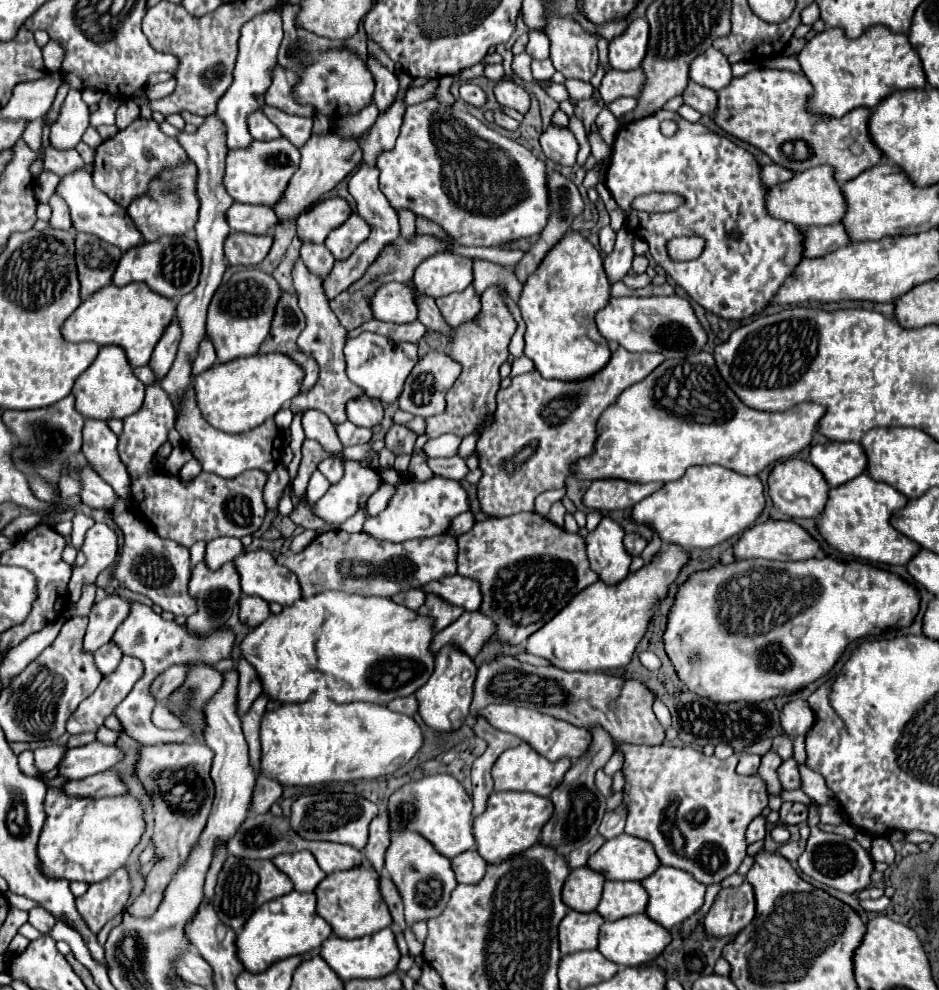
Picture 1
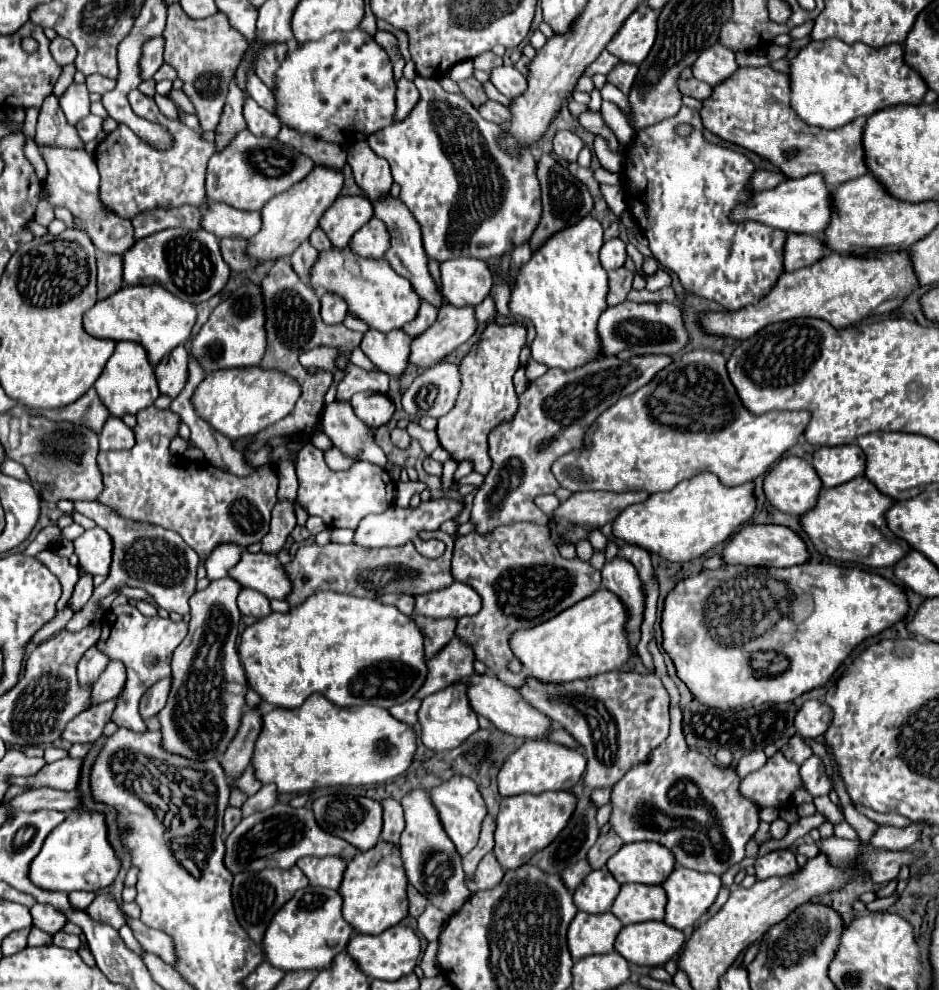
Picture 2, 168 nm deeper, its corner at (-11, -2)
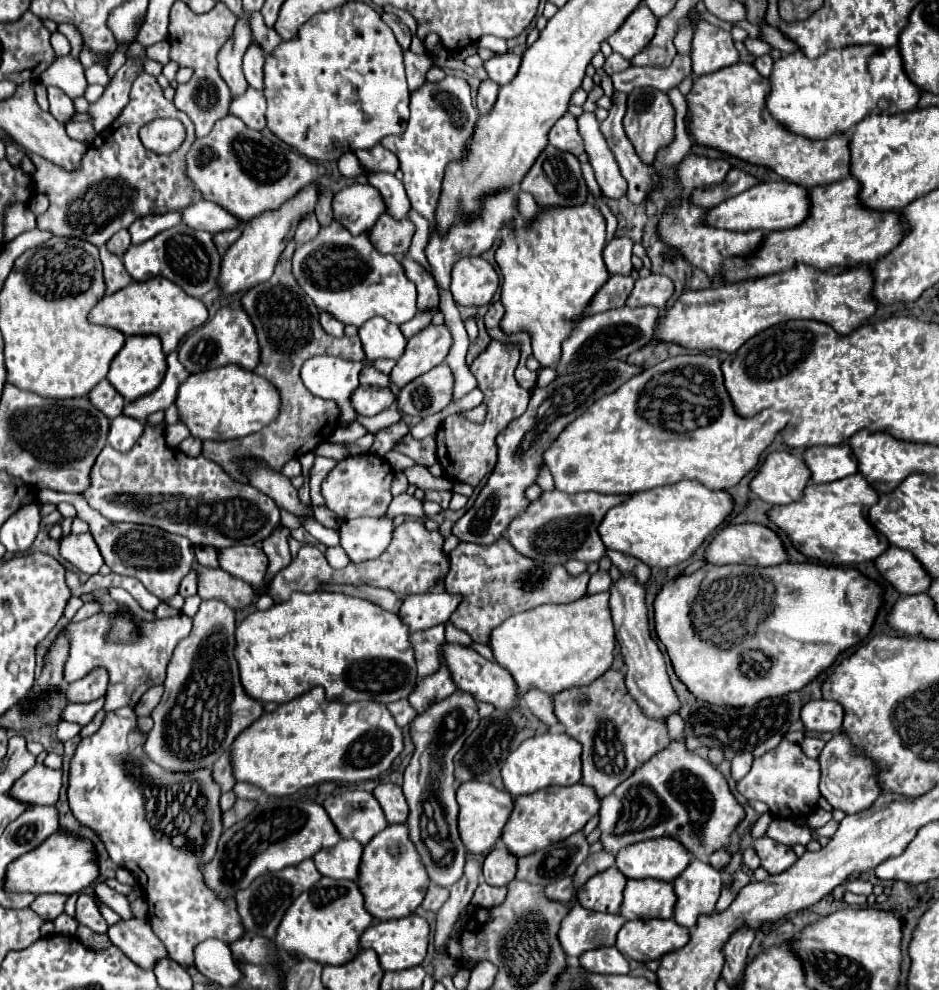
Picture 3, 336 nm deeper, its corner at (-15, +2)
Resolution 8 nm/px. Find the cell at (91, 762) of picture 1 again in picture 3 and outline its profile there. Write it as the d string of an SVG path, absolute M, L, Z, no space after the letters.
M35 764L27 770L15 786L11 786L9 796L15 796L27 806L53 806L61 790L61 770L51 770L43 764Z

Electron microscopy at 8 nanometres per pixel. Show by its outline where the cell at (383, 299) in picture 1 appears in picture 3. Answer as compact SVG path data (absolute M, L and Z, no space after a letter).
M333 220L329 226L321 226L319 234L311 242L305 242L303 246L299 246L293 252L291 262L293 262L295 280L299 282L303 292L315 302L315 306L319 310L331 314L333 318L337 318L343 324L353 324L359 328L369 318L383 316L385 320L399 326L417 314L415 284L405 278L405 272L403 272L403 266L399 264L399 260L395 256L389 256L389 254L387 256L379 254L373 248L373 244L369 242L369 234L351 236L347 232L347 228L337 220Z

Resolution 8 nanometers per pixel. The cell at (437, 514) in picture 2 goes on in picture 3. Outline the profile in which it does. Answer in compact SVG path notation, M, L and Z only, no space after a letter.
M353 518L341 524L341 548L353 564L371 560L389 546L393 522L387 518Z

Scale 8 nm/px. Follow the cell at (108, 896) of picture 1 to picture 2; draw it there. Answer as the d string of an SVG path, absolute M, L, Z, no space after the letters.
M99 894L87 906L87 914L99 922L107 922L115 930L119 930L119 926L125 924L125 914L121 912L121 906L115 902L115 898L111 894Z

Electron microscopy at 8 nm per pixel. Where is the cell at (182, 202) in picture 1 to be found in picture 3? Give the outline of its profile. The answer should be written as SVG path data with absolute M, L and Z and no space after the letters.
M167 212L167 214L153 214L153 216L145 216L135 220L129 226L129 234L133 244L141 244L153 236L157 236L159 232L173 228L181 224L181 212Z

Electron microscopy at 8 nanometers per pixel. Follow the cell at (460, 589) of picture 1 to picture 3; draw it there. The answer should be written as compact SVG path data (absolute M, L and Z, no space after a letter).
M427 592L427 594L411 594L403 600L397 616L409 626L409 632L415 634L419 630L427 630L431 626L443 624L459 606L461 598L453 594Z

